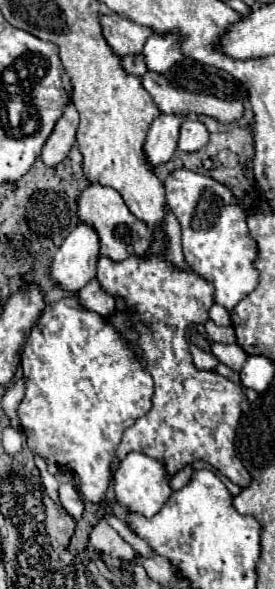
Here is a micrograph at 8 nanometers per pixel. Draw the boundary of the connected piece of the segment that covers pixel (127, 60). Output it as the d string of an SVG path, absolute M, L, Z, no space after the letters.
M143 54L125 56L121 62L123 62L123 68L125 68L129 74L135 74L135 76L143 76L143 74L147 72L147 64L145 64L145 58L143 58Z

